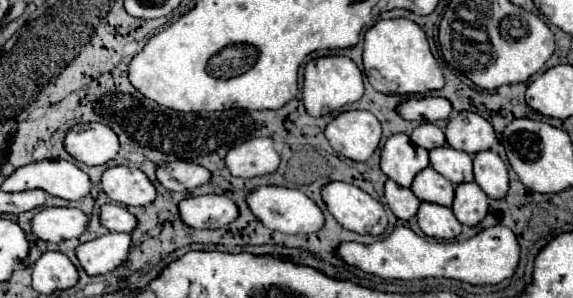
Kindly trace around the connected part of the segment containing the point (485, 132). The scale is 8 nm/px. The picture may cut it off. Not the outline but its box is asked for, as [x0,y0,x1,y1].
[446,112,496,154]

